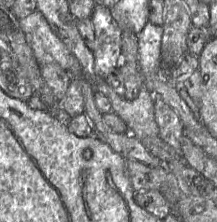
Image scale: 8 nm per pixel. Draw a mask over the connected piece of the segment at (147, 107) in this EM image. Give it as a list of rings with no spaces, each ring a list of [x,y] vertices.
[[[102,78],[88,79],[94,92],[100,92],[111,102],[112,112],[116,113],[127,125],[128,131],[137,138],[159,136],[159,127],[154,114],[154,95],[146,83],[138,96],[126,100],[118,95]]]

